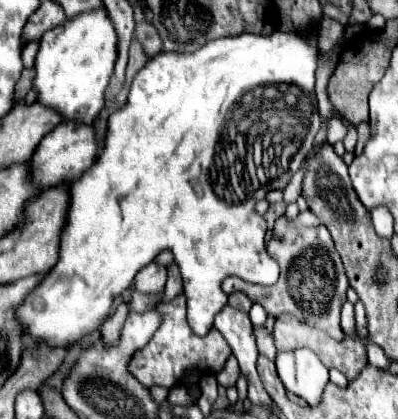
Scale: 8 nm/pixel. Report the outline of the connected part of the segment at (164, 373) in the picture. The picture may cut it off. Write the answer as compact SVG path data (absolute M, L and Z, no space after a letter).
M183 294L167 304L157 302L155 308L163 312L165 320L163 320L161 328L155 332L155 336L149 340L149 344L145 348L141 348L139 352L135 352L129 362L129 372L143 386L147 386L147 388L151 388L151 386L173 388L175 384L179 384L183 380L185 370L195 370L195 372L201 372L201 376L205 376L205 374L215 374L225 366L225 360L231 354L231 348L227 348L225 338L215 328L203 338L199 338L191 332L187 318L185 318L185 296Z

